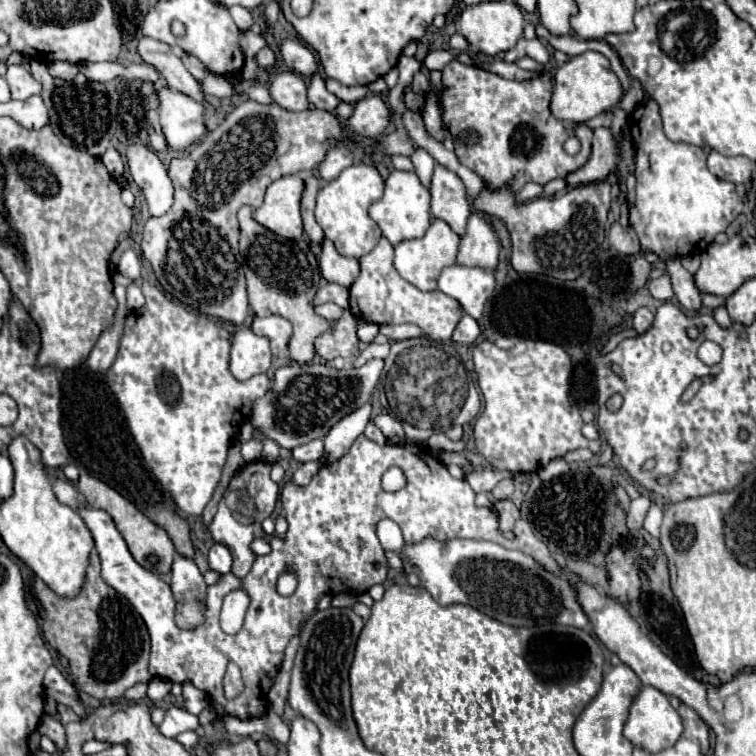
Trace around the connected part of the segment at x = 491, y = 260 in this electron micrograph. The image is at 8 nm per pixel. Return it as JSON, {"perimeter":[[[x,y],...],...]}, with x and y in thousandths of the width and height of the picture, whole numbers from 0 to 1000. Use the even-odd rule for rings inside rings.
{"perimeter":[[[624,279],[616,295],[616,308],[608,316],[606,348],[619,353],[635,351],[653,356],[659,348],[659,332],[661,319],[656,308],[632,279]]]}

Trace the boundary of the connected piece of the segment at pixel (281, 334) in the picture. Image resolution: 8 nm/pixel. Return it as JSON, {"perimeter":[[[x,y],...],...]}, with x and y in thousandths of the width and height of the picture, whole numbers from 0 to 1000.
{"perimeter":[[[370,417],[336,419],[331,435],[333,435],[339,443],[347,443],[347,446],[354,446],[354,448],[357,448],[357,454],[360,454],[360,467],[362,467],[362,470],[370,470],[370,467],[378,464],[381,448],[384,448],[384,443],[386,443],[386,430],[384,430],[376,419],[370,419]]]}

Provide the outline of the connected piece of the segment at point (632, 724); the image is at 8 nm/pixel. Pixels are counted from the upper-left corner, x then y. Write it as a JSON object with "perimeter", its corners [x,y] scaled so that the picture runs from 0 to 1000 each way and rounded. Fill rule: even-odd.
{"perimeter":[[[849,909],[844,922],[839,925],[836,935],[833,935],[833,948],[825,959],[825,975],[839,988],[849,988],[860,999],[868,999],[876,991],[889,988],[897,980],[899,972],[902,972],[902,956],[899,956],[899,948],[894,943],[894,938],[886,933],[884,922],[865,909]]]}

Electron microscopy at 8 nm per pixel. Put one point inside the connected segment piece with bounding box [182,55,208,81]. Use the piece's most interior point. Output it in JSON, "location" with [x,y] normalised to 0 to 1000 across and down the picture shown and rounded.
{"location":[257,87]}

